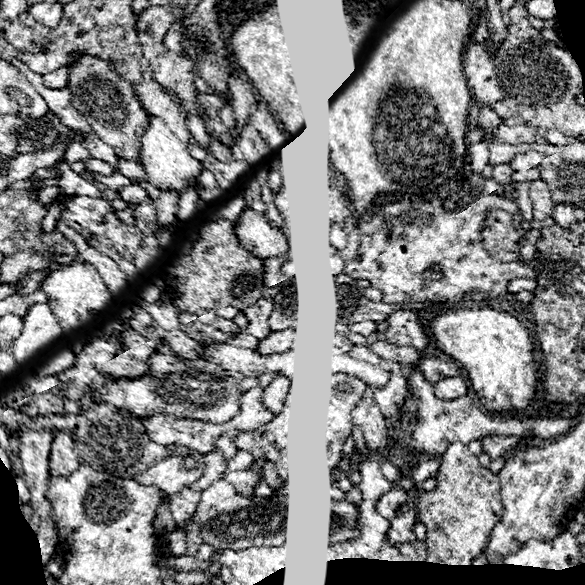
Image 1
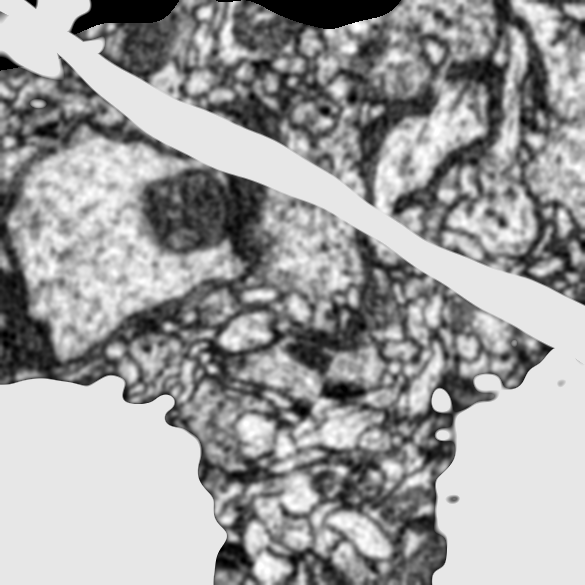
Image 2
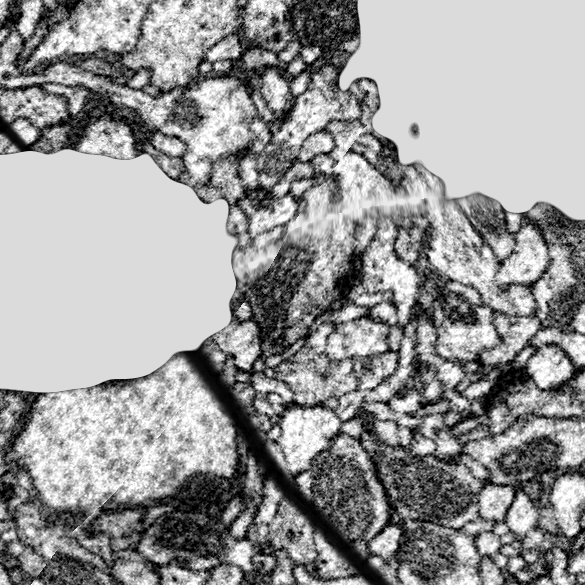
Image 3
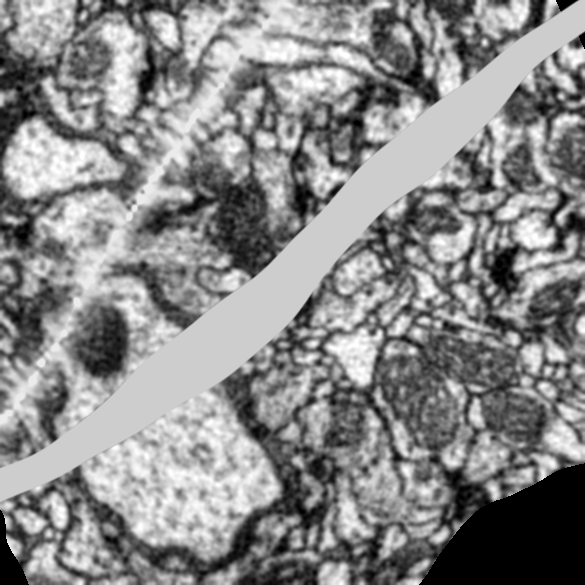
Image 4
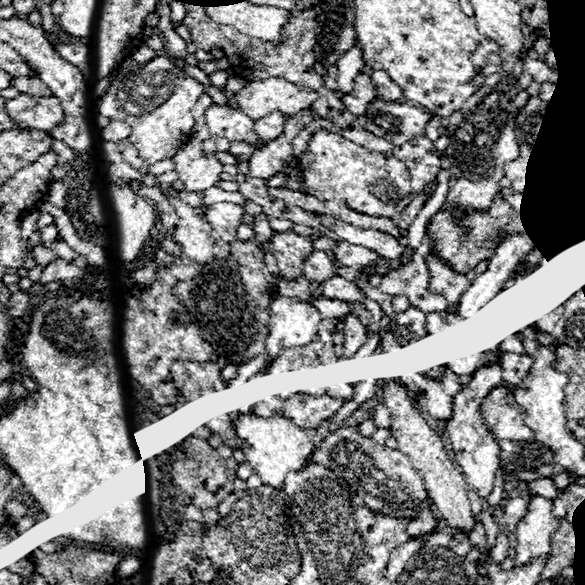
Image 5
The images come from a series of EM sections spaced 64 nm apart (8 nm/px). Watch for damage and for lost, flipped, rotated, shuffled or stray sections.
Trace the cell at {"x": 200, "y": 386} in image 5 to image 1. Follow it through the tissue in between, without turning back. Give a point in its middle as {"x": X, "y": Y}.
{"x": 262, "y": 240}

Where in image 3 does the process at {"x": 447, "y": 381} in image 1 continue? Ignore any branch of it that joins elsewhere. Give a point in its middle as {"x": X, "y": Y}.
{"x": 172, "y": 147}

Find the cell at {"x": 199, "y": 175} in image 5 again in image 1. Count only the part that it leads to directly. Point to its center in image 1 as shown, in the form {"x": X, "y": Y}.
{"x": 284, "y": 341}

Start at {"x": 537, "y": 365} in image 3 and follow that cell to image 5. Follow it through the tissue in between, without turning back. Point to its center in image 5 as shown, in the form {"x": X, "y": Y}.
{"x": 506, "y": 419}

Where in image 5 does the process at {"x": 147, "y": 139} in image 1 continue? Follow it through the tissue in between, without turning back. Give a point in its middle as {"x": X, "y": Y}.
{"x": 273, "y": 446}

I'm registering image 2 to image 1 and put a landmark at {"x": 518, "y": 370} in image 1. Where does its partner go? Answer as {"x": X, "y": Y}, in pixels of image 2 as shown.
{"x": 462, "y": 94}

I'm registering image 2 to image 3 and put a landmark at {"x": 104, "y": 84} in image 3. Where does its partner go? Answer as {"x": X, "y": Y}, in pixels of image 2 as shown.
{"x": 516, "y": 87}

